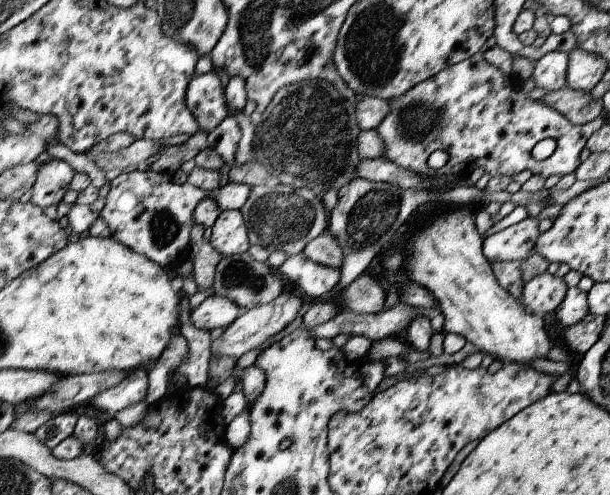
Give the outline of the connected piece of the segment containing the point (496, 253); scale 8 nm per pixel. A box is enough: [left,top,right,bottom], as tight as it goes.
[483,215,540,264]

